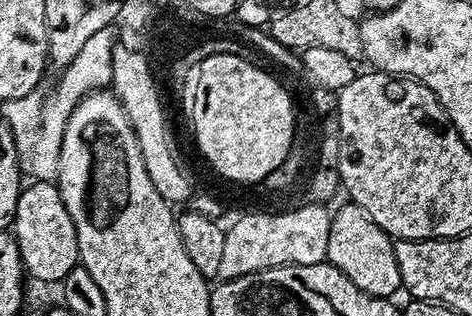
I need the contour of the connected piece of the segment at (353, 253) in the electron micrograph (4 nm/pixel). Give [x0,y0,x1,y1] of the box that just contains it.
[327,203,401,298]

